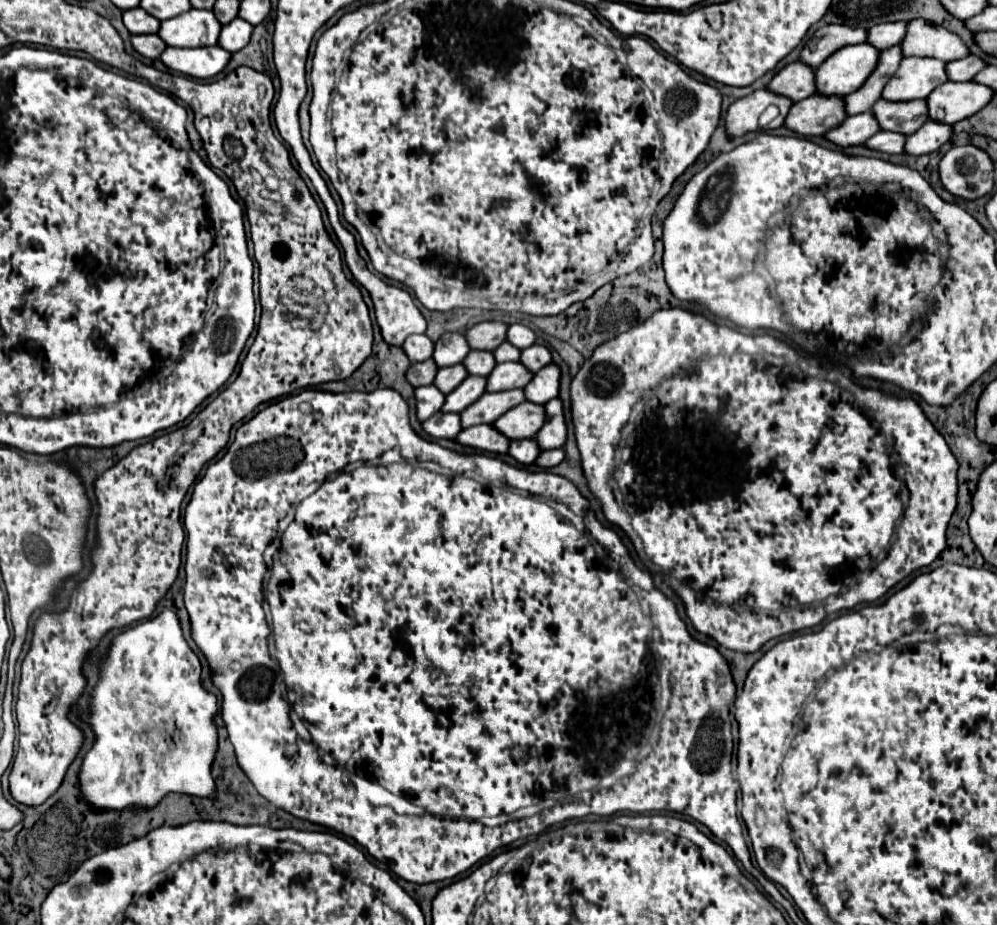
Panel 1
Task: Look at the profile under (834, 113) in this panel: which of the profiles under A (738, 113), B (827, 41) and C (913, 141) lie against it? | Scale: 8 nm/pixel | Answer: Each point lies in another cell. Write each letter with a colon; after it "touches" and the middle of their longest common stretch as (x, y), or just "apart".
A: touches (786, 114)
B: apart
C: apart

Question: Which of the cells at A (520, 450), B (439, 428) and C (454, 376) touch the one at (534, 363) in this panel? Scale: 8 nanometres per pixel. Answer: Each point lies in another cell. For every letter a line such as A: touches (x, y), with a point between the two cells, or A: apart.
A: apart
B: apart
C: apart

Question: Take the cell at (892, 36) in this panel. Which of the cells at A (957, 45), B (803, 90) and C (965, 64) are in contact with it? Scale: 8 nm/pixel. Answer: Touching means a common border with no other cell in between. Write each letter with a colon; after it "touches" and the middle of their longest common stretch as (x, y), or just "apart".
A: touches (903, 34)
B: apart
C: apart

